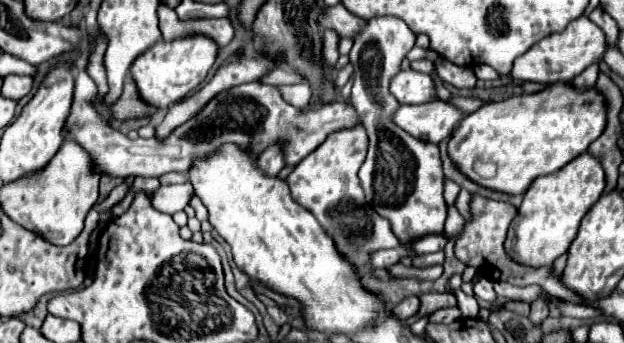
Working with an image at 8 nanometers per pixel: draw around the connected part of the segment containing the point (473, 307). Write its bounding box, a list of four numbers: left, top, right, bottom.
[455,288,480,318]

